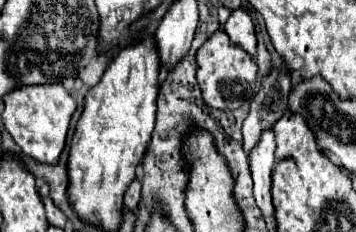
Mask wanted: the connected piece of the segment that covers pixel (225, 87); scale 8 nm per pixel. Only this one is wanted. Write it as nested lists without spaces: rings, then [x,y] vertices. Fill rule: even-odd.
[[[216,30],[196,52],[196,78],[204,96],[204,102],[218,110],[236,110],[244,102],[250,102],[256,94],[258,64],[240,46],[230,44],[224,30]]]

